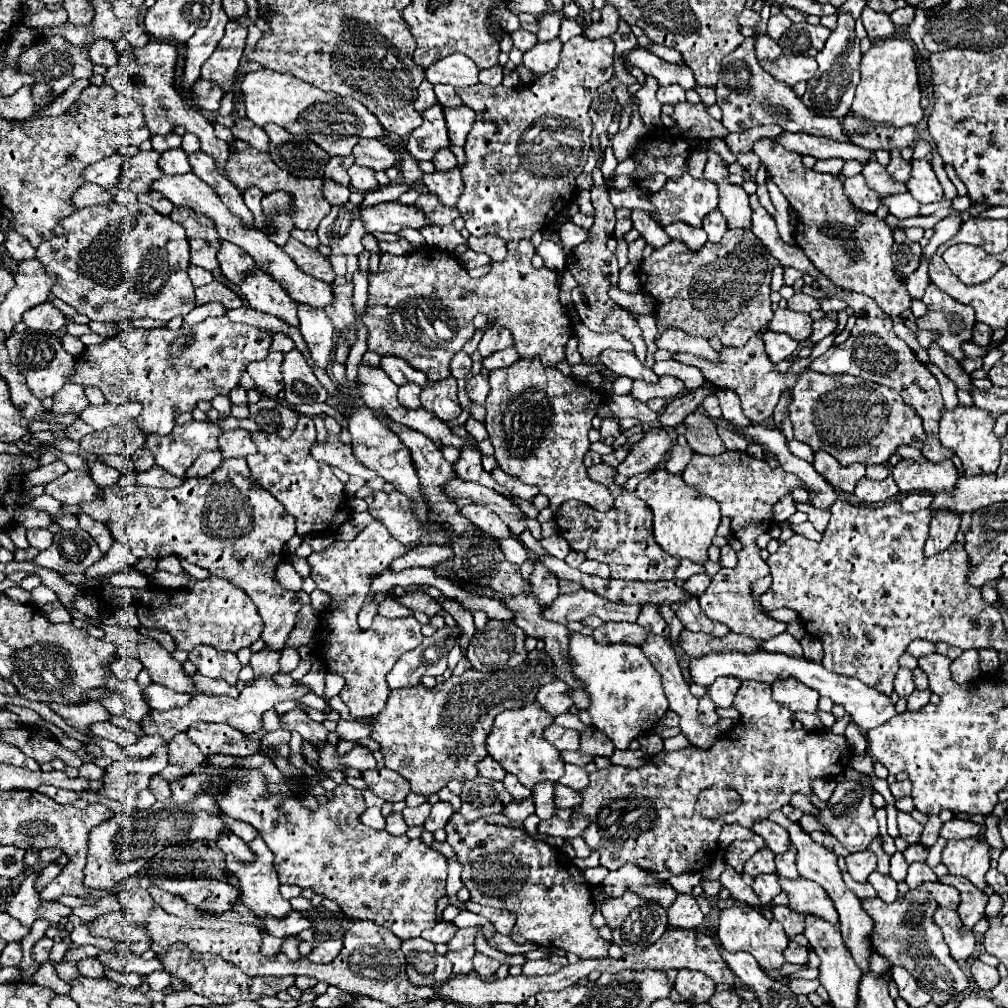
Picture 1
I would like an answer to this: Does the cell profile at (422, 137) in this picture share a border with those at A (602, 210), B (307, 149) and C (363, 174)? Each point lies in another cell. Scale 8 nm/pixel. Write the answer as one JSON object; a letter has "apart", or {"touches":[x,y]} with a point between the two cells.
{"A":"apart","B":"apart","C":"apart"}

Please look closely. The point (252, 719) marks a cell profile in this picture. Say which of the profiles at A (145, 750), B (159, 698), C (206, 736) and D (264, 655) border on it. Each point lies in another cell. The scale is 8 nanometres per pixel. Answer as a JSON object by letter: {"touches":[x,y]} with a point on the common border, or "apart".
{"A":{"touches":[157,734]},"B":{"touches":[178,707]},"C":{"touches":[217,722]},"D":{"touches":[263,675]}}

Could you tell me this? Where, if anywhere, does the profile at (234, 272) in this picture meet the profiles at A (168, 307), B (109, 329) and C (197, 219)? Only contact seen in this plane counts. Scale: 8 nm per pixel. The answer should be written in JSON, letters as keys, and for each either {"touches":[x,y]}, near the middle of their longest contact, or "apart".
{"A":"apart","B":"apart","C":{"touches":[217,256]}}

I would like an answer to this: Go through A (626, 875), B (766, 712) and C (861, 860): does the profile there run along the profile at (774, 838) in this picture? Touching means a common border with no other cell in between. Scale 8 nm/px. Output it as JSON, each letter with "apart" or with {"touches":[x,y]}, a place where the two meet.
{"A":"apart","B":{"touches":[758,820]},"C":"apart"}

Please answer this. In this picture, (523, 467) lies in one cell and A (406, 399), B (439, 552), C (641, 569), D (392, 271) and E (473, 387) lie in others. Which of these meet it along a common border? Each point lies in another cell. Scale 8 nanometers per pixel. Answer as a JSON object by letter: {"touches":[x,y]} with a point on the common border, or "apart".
{"A":"apart","B":"apart","C":{"touches":[586,503]},"D":{"touches":[539,359]},"E":{"touches":[489,391]}}

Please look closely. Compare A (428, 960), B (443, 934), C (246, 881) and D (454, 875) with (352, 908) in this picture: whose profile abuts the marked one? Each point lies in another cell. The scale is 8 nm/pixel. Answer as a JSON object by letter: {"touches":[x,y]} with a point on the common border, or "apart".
{"A":{"touches":[411,938]},"B":{"touches":[428,928]},"C":{"touches":[272,859]},"D":{"touches":[446,876]}}

